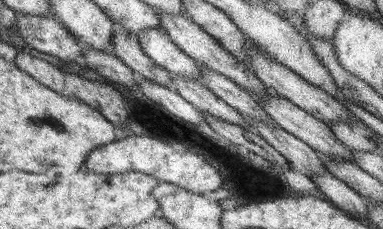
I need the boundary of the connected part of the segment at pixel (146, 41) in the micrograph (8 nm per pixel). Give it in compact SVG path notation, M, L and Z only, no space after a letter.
M147 28L138 33L138 40L143 52L155 62L169 71L171 75L179 75L185 79L200 80L201 68L188 54L185 54L164 29Z

